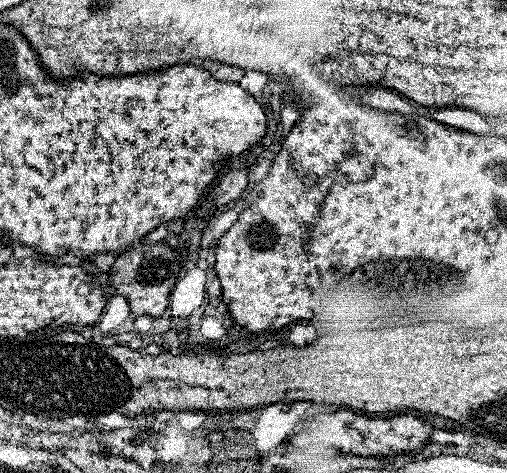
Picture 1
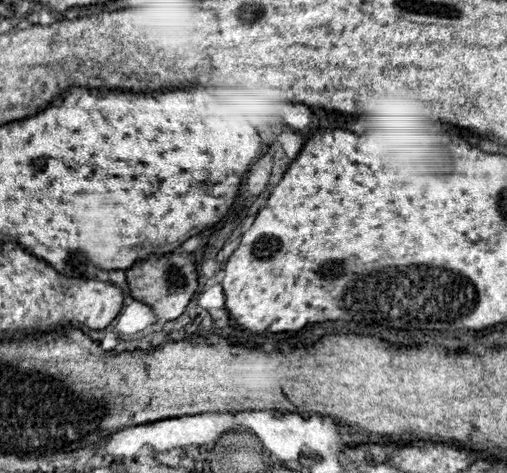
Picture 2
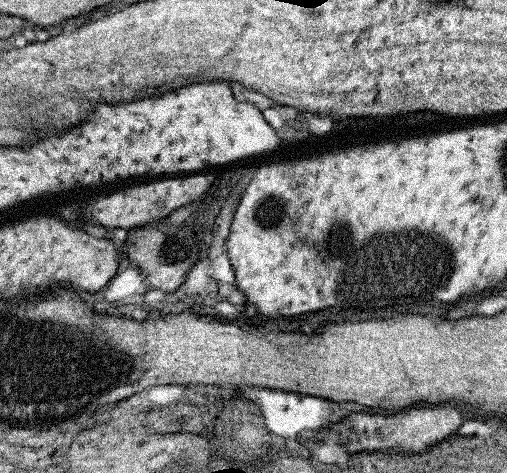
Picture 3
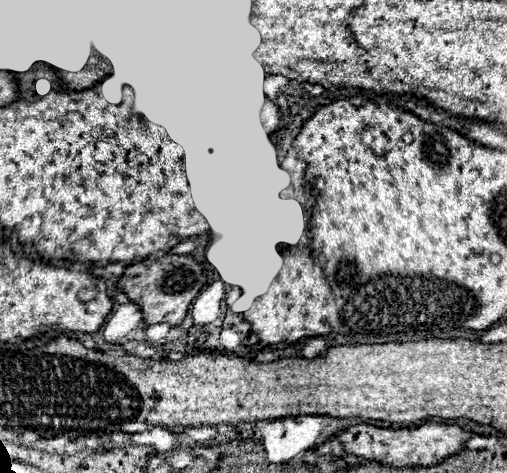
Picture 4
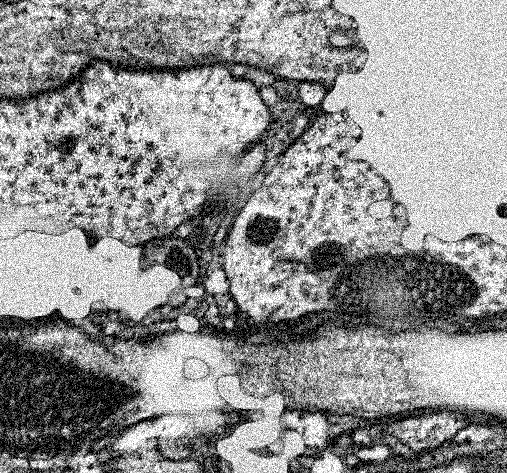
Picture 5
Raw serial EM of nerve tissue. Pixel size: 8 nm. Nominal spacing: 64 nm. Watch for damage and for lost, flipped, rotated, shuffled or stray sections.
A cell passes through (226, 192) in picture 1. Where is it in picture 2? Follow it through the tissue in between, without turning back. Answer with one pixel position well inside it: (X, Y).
(259, 178)

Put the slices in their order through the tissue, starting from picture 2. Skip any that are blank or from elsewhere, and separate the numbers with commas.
2, 5, 3, 4, 1

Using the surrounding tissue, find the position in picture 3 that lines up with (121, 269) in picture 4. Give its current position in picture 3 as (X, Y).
(124, 236)

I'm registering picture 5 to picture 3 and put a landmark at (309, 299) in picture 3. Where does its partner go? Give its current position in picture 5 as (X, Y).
(296, 304)

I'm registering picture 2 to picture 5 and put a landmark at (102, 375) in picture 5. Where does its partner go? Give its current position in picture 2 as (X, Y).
(102, 384)

